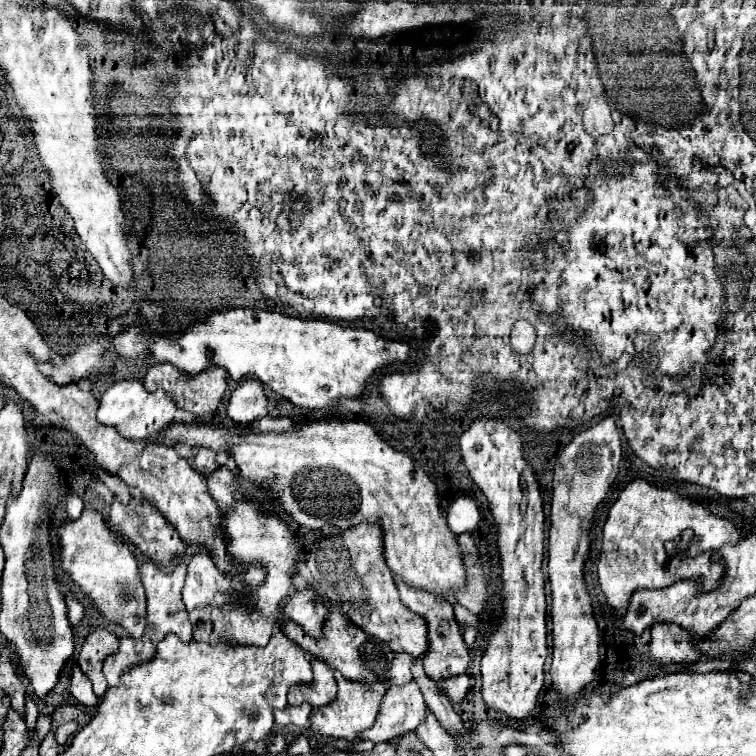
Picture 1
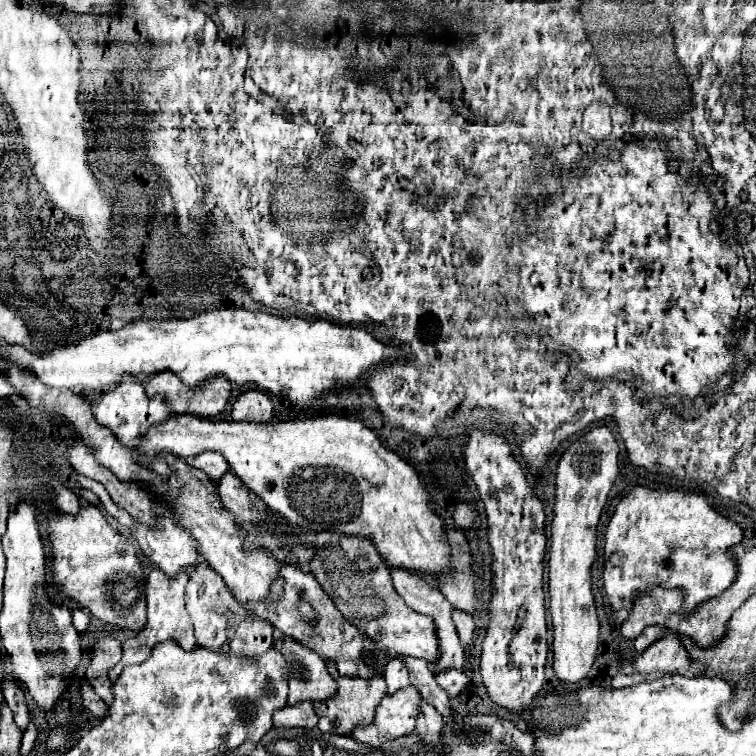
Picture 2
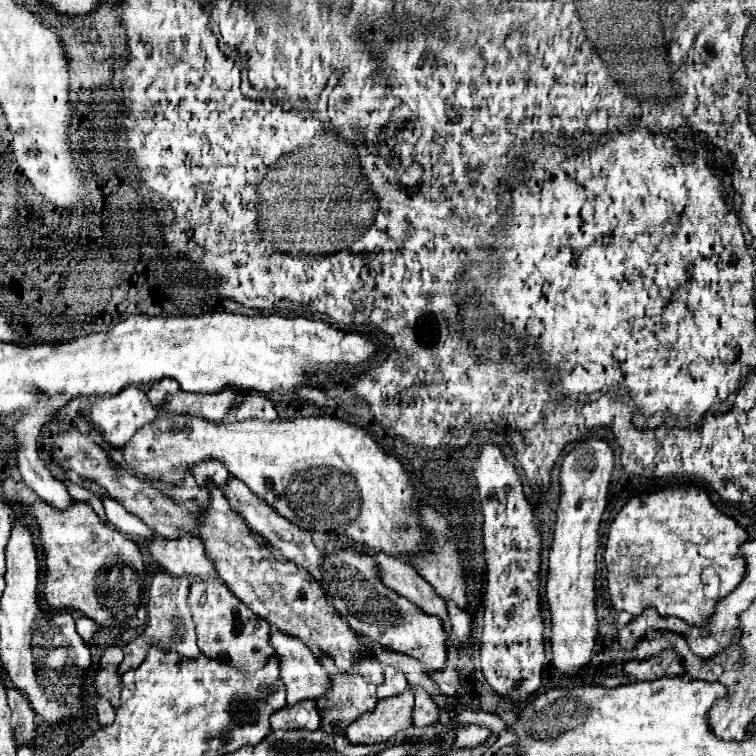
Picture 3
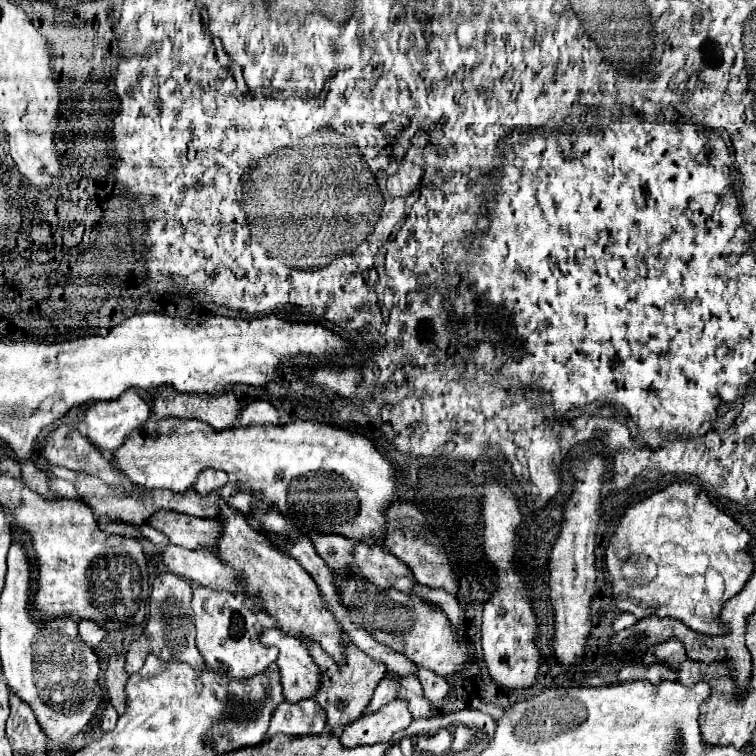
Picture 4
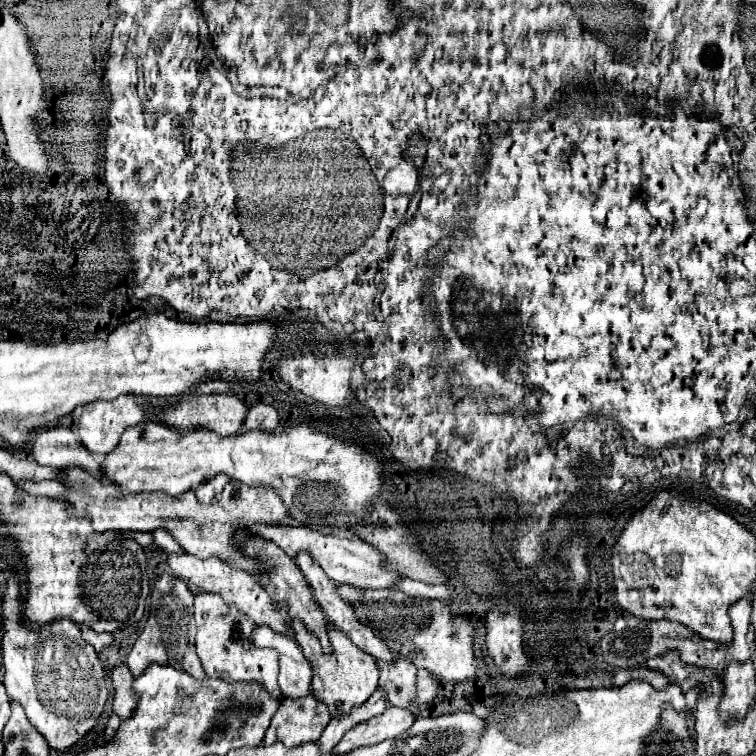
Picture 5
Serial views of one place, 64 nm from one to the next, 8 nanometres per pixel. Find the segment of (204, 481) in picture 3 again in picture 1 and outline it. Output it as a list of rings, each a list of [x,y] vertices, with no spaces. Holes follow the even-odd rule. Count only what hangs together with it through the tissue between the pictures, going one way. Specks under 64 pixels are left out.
[[[200,448],[198,450],[198,454],[196,454],[196,468],[200,470],[200,472],[204,472],[204,474],[208,474],[208,472],[214,472],[214,470],[218,470],[218,468],[222,468],[222,466],[226,466],[226,462],[228,462],[228,454],[226,452],[216,452],[216,450],[208,450],[208,448]]]

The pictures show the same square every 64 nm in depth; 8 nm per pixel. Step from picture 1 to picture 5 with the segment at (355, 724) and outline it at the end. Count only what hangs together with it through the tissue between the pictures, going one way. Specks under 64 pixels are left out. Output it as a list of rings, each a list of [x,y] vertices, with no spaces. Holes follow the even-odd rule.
[[[292,620],[292,628],[294,628],[294,640],[300,644],[304,656],[312,664],[312,694],[330,708],[330,714],[338,716],[350,712],[354,706],[364,704],[364,700],[368,700],[368,696],[376,690],[378,676],[374,658],[368,656],[364,650],[360,650],[342,630],[338,630],[330,622],[328,622],[328,638],[332,644],[330,654],[322,652],[318,638],[312,632],[308,632],[300,620]]]

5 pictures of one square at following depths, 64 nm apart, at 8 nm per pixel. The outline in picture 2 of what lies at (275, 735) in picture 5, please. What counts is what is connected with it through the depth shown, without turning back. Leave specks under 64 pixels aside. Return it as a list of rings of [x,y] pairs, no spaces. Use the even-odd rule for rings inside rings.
[[[300,702],[296,706],[286,706],[274,712],[274,728],[306,728],[312,730],[318,724],[318,716],[312,708],[312,702]]]

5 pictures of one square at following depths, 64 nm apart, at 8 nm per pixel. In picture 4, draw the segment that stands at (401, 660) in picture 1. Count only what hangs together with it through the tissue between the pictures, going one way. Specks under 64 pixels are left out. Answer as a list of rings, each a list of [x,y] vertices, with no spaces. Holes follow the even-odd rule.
[[[384,678],[384,680],[378,684],[378,688],[376,688],[376,692],[374,692],[374,696],[372,696],[368,708],[362,712],[362,716],[368,716],[368,714],[380,710],[382,706],[386,706],[388,702],[392,702],[394,698],[396,698],[396,680]]]

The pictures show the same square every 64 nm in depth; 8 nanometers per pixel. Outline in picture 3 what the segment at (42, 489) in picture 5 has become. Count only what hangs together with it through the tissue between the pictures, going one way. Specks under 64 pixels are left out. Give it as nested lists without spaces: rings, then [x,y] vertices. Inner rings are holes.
[[[64,480],[64,486],[66,486],[66,490],[68,490],[70,498],[74,498],[76,502],[86,502],[86,504],[90,504],[92,508],[96,508],[96,514],[102,518],[102,522],[106,522],[106,514],[104,514],[104,508],[102,508],[102,502],[100,502],[100,498],[96,498],[92,492],[84,490],[82,486],[78,486],[78,484],[72,484],[70,480]]]

